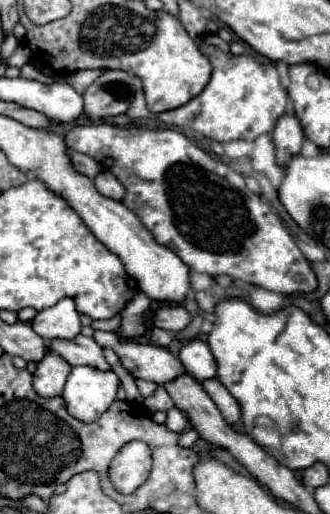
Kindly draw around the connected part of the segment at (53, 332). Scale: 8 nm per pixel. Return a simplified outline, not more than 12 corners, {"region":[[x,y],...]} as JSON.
{"region":[[71,298],[41,310],[31,326],[45,340],[71,340],[81,320]]}

